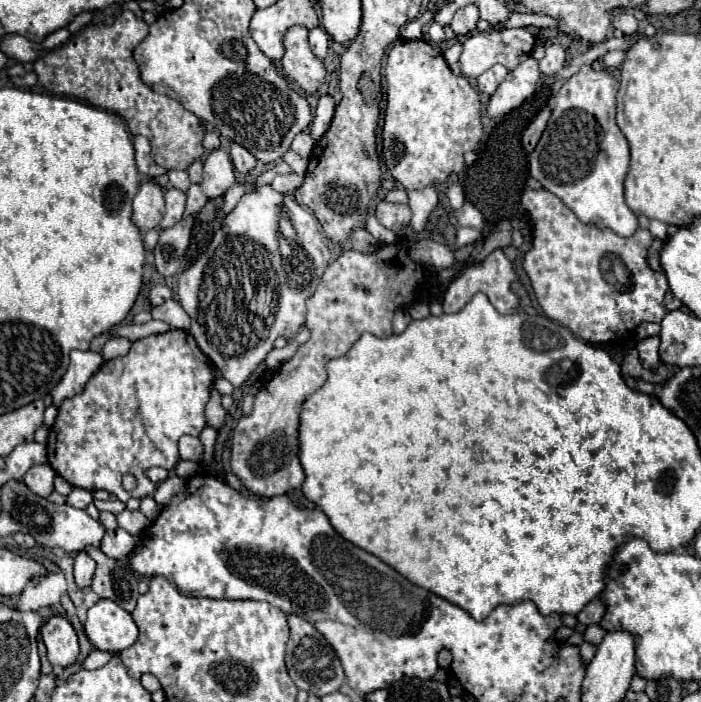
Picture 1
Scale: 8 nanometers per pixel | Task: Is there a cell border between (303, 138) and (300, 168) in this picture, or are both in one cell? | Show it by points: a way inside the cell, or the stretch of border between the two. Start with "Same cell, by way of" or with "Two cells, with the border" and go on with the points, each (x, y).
Two cells, with the border (290, 149), (292, 150), (292, 152), (295, 152), (296, 154), (300, 155), (302, 158), (309, 159)

